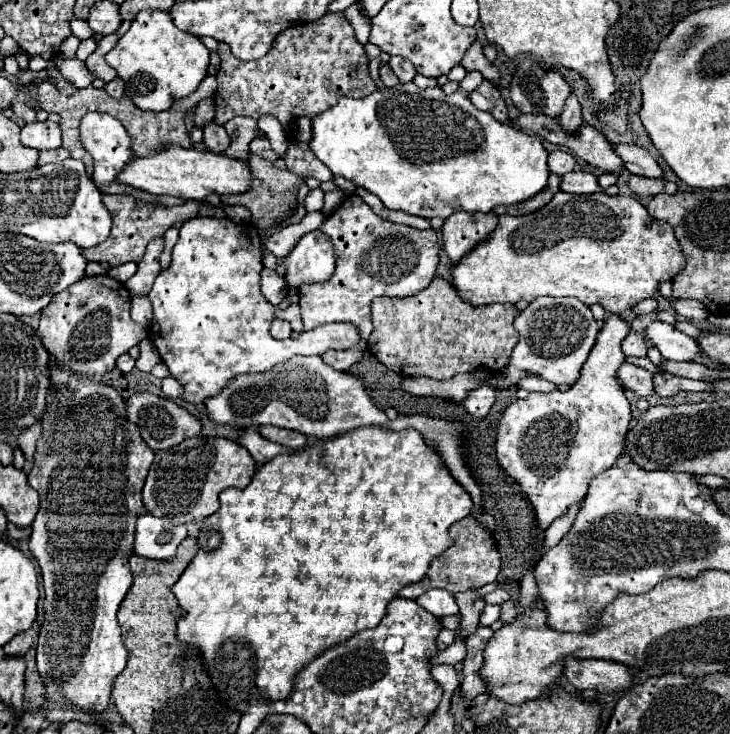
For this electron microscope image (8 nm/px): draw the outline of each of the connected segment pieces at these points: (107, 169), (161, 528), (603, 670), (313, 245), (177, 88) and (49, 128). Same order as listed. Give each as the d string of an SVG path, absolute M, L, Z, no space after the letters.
M89 112L81 120L81 142L95 160L93 182L97 186L115 182L115 176L135 158L123 124L113 116Z
M141 514L137 520L135 548L133 552L143 558L169 560L173 558L177 546L187 538L187 526L175 526L167 518L155 518L151 514Z
M569 656L563 660L563 676L581 692L595 688L599 692L623 690L631 684L627 666L613 660L581 660Z
M319 230L305 234L285 260L285 280L289 288L325 282L333 276L333 242Z
M141 10L105 60L125 82L125 94L139 106L139 110L163 112L169 110L175 100L197 90L207 76L209 50L197 36L181 32L173 24L169 12Z
M31 122L23 124L21 128L21 142L23 146L35 150L49 150L61 146L61 128L57 122Z

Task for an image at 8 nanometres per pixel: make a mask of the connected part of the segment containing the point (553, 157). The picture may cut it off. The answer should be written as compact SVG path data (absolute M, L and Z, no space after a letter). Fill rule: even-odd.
M551 152L549 154L549 170L553 174L563 176L565 172L571 172L575 166L575 158L567 152Z

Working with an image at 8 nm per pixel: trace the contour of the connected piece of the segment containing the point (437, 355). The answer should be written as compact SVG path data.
M435 278L429 288L407 298L375 298L371 308L373 332L367 348L381 364L401 376L449 380L459 372L473 372L477 368L497 374L505 370L513 346L519 342L513 320L521 310L515 304L473 308L443 278Z

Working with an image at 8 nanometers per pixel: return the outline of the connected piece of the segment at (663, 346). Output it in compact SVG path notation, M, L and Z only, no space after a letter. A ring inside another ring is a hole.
M651 322L647 332L647 340L651 340L653 346L659 348L661 356L665 360L677 360L677 362L693 362L701 356L701 348L697 346L695 338L683 334L671 324L665 322Z

